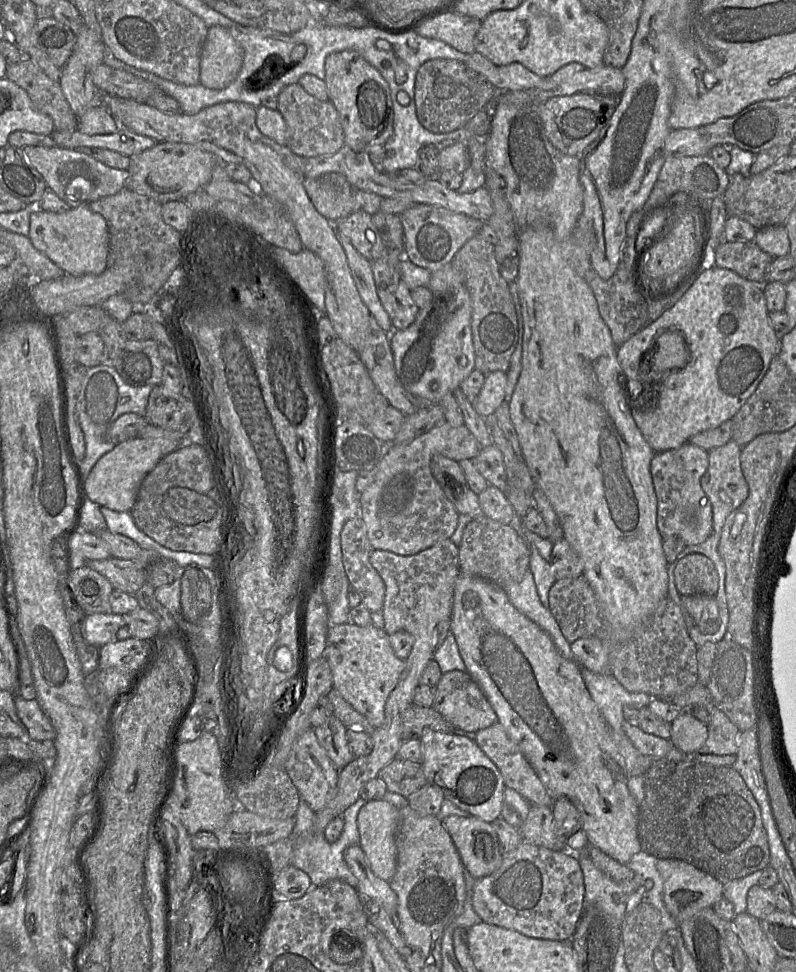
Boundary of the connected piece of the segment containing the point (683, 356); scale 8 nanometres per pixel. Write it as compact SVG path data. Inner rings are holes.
M665 331L653 343L653 355L649 361L652 373L671 374L673 368L683 368L689 360L687 345L680 333Z

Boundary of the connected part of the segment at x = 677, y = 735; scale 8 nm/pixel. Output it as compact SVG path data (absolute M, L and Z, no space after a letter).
M688 713L680 715L670 723L670 742L678 751L693 755L704 744L708 729L707 725Z

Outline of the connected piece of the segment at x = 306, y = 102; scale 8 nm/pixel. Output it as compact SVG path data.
M295 83L286 86L278 95L278 111L287 126L287 147L302 158L328 156L335 154L344 146L344 132L339 114L331 103L320 101L311 96L300 85Z

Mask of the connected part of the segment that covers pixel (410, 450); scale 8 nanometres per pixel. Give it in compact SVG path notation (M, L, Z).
M446 421L407 444L388 445L374 467L373 482L360 496L360 518L366 526L367 537L373 549L410 556L430 548L441 540L450 538L457 528L459 513L434 478L430 467L431 459L434 455L441 454L457 462L465 459L472 460L481 448L477 439L465 425L455 427Z

